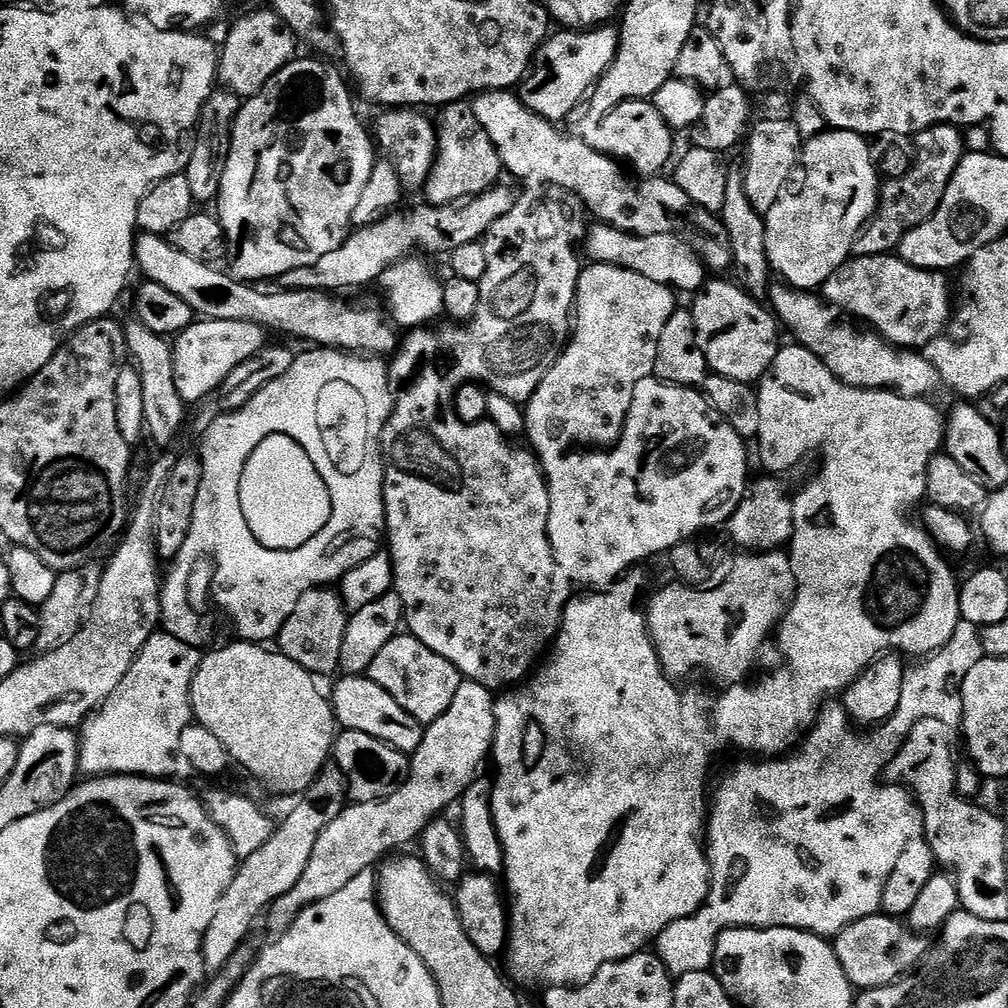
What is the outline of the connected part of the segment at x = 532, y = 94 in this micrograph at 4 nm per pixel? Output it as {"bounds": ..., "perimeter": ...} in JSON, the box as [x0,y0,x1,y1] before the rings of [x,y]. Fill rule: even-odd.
{"bounds":[518,26,620,122],"perimeter":[[[597,26],[587,30],[560,30],[560,33],[549,35],[548,39],[540,45],[536,58],[518,88],[520,101],[542,120],[560,122],[564,120],[582,101],[591,93],[604,71],[614,62],[616,51],[620,49],[620,33],[612,26]]]}

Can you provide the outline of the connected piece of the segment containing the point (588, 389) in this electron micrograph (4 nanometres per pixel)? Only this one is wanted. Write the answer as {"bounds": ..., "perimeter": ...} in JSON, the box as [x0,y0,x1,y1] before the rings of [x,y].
{"bounds":[524,263,678,466],"perimeter":[[[589,263],[581,271],[576,287],[574,327],[568,337],[568,344],[564,347],[564,352],[558,358],[558,362],[554,362],[554,366],[550,366],[546,378],[542,378],[538,390],[534,390],[534,394],[528,399],[524,408],[524,432],[529,440],[527,443],[530,445],[531,451],[536,453],[536,459],[540,461],[541,465],[556,466],[573,450],[607,450],[620,441],[620,435],[626,422],[626,414],[630,410],[630,402],[634,398],[634,386],[638,386],[638,382],[649,379],[655,373],[656,359],[658,358],[658,338],[662,338],[662,329],[666,326],[666,322],[670,322],[672,315],[678,311],[676,299],[678,296],[673,289],[662,286],[662,282],[642,278],[642,274],[634,274],[634,270],[622,270],[618,266],[610,266],[609,264]]]}

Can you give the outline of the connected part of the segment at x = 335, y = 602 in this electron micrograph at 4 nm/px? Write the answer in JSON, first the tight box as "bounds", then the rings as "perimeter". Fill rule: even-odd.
{"bounds":[278,587,349,677],"perimeter":[[[331,587],[315,588],[302,598],[294,606],[294,614],[286,618],[278,637],[279,651],[286,658],[298,662],[313,677],[328,676],[340,667],[340,655],[342,654],[342,638],[346,638],[346,626],[349,613],[344,602],[340,598],[339,591]]]}

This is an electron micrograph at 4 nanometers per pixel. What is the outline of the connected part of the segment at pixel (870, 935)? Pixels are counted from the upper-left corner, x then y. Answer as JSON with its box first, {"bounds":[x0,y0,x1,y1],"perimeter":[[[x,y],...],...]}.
{"bounds":[834,914,930,990],"perimeter":[[[877,914],[847,924],[834,937],[834,947],[838,962],[842,962],[842,970],[846,970],[846,978],[853,989],[867,990],[895,984],[915,972],[930,951],[930,944],[924,940],[927,939],[912,931],[903,919]]]}

